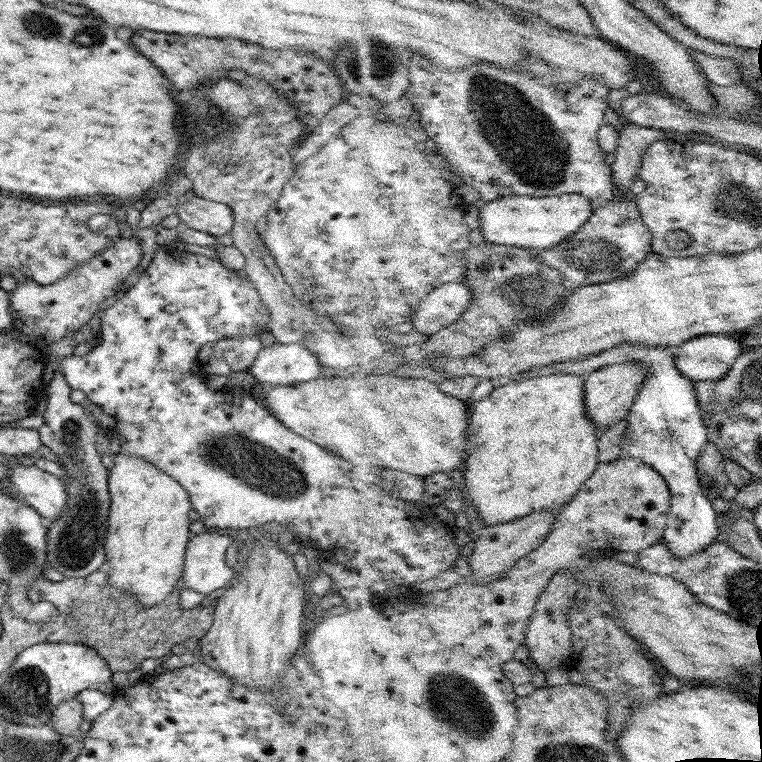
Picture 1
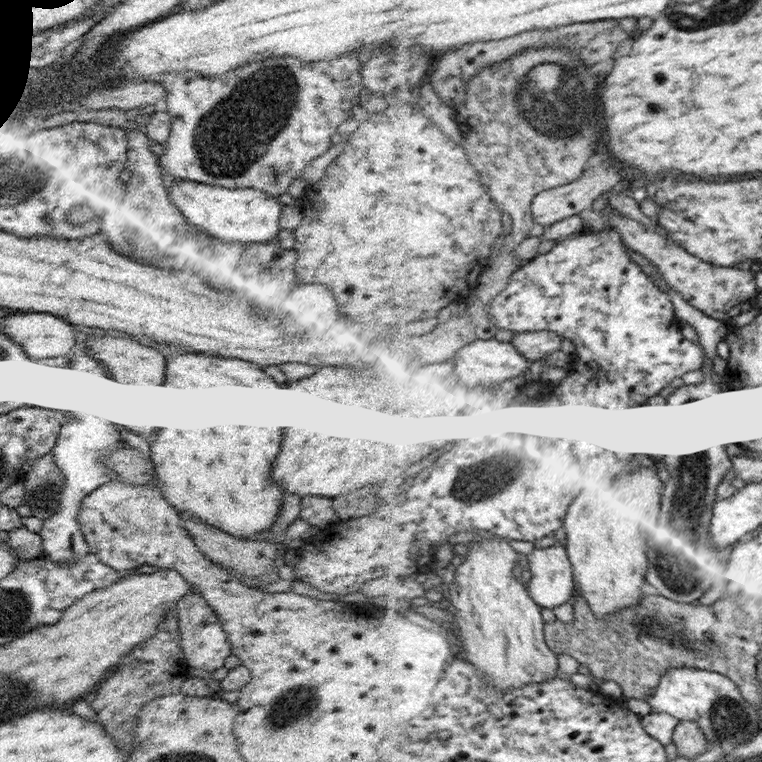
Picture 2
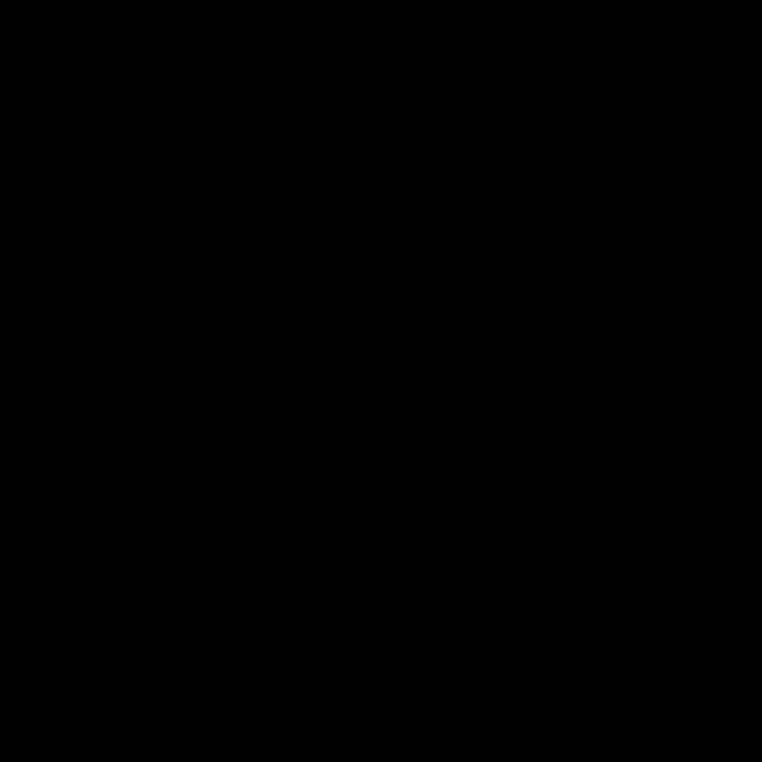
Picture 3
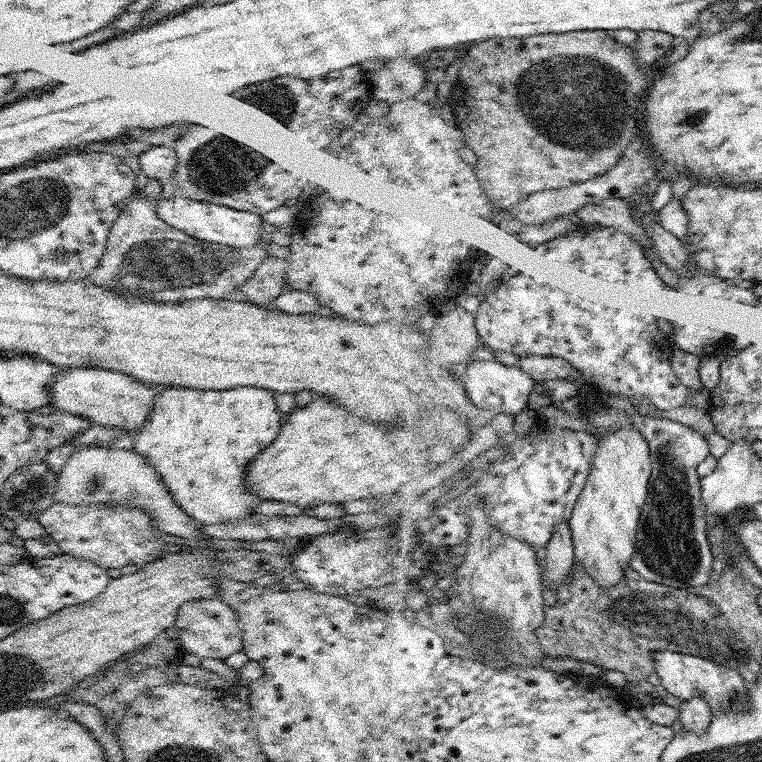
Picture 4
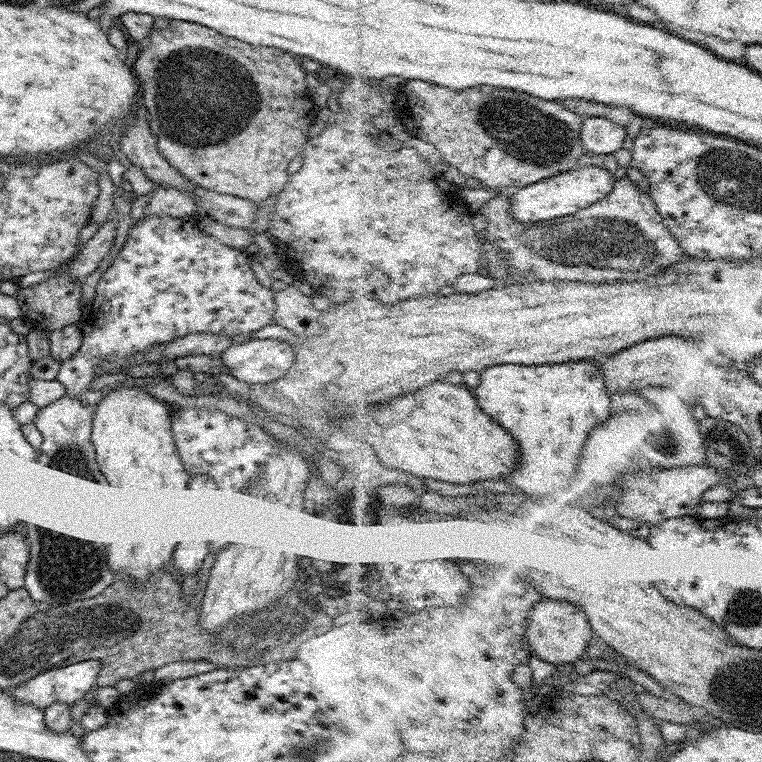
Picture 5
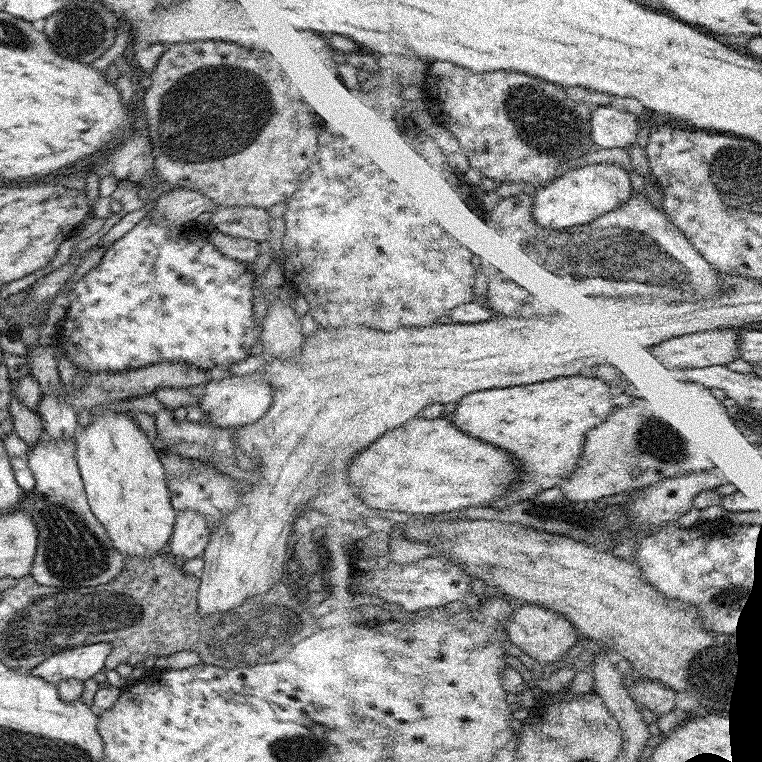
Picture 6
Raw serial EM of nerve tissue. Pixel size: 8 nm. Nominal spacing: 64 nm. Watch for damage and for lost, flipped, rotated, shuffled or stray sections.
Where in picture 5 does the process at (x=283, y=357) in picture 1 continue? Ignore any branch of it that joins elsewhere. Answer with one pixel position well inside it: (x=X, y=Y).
(x=258, y=361)

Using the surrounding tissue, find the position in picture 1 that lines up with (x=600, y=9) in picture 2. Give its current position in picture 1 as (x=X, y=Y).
(x=167, y=25)

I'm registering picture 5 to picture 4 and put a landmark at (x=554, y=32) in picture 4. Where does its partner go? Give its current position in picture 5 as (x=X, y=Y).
(x=227, y=34)

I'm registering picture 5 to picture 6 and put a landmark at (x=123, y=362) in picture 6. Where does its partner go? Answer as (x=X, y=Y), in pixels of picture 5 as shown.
(x=144, y=340)

